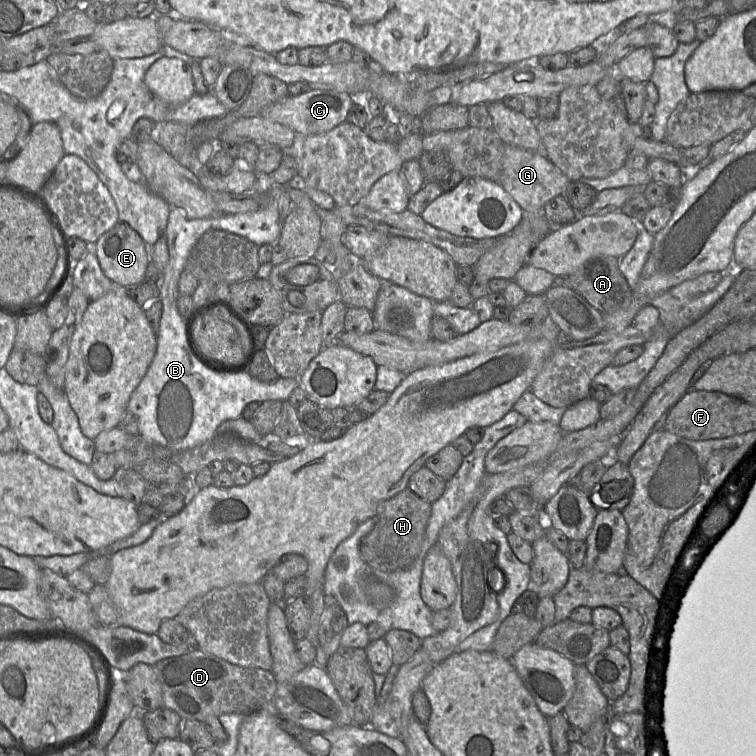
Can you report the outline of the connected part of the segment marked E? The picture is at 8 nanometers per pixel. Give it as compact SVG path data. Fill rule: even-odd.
M118 221L94 243L100 266L114 285L136 286L146 280L150 247L128 224Z

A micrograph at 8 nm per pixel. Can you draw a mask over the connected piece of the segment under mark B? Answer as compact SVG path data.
M268 192L263 194L265 201L262 207L257 211L245 213L220 214L209 218L190 218L183 208L171 207L164 232L168 244L169 261L163 269L160 279L155 281L159 286L160 299L163 304L160 328L157 333L157 351L146 375L133 392L128 404L128 411L138 418L139 434L161 446L171 449L188 449L203 444L216 437L217 428L223 422L241 417L243 410L249 403L266 400L288 400L294 389L299 386L299 380L293 378L279 377L275 382L265 383L257 380L250 373L216 373L206 368L189 347L186 320L177 307L177 299L180 295L178 289L180 275L186 268L193 245L205 232L212 229L229 231L247 238L258 246L276 243L281 231L280 215L270 194Z

